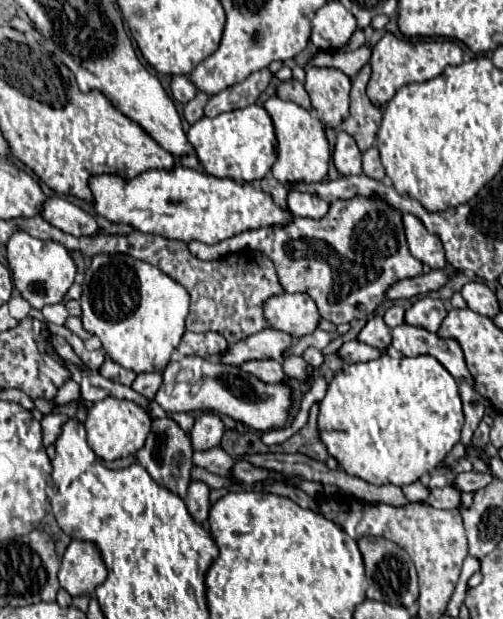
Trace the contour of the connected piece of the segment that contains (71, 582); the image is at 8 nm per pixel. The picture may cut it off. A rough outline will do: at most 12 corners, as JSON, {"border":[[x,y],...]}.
{"border":[[72,540],[58,580],[70,596],[92,594],[106,566],[92,542]]}

